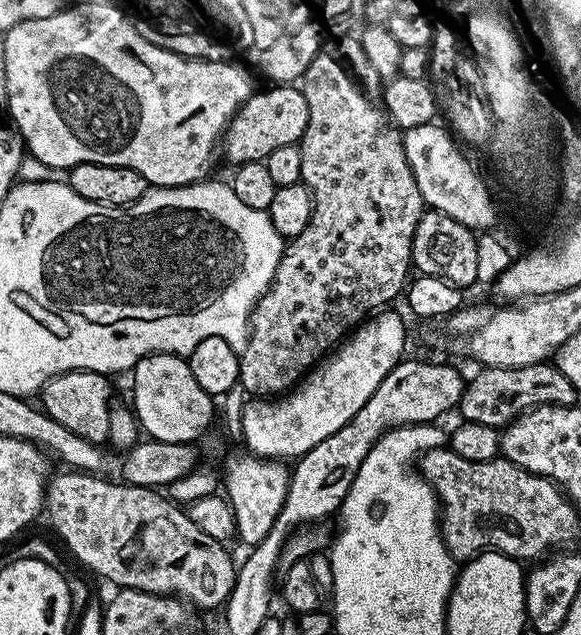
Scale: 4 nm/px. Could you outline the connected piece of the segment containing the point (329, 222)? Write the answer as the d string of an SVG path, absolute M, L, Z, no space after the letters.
M356 36L338 40L336 43L322 49L321 54L311 63L311 67L307 67L303 78L303 92L307 99L307 127L303 131L299 142L303 155L301 181L309 188L309 194L313 196L313 214L307 223L307 227L303 227L299 236L292 238L286 244L279 267L275 271L273 281L269 284L269 290L257 300L257 305L249 317L249 341L239 353L241 358L239 385L240 388L245 388L249 395L257 399L269 399L274 395L281 395L292 390L297 382L306 373L310 372L342 338L352 333L370 315L384 310L388 306L385 305L388 301L393 301L396 297L398 300L402 296L403 290L411 277L415 227L419 223L421 214L426 212L427 209L425 200L419 195L415 175L407 163L402 130L393 124L389 114L385 112L383 79L377 74L375 67L371 65L371 59L367 57L367 51L363 49Z

